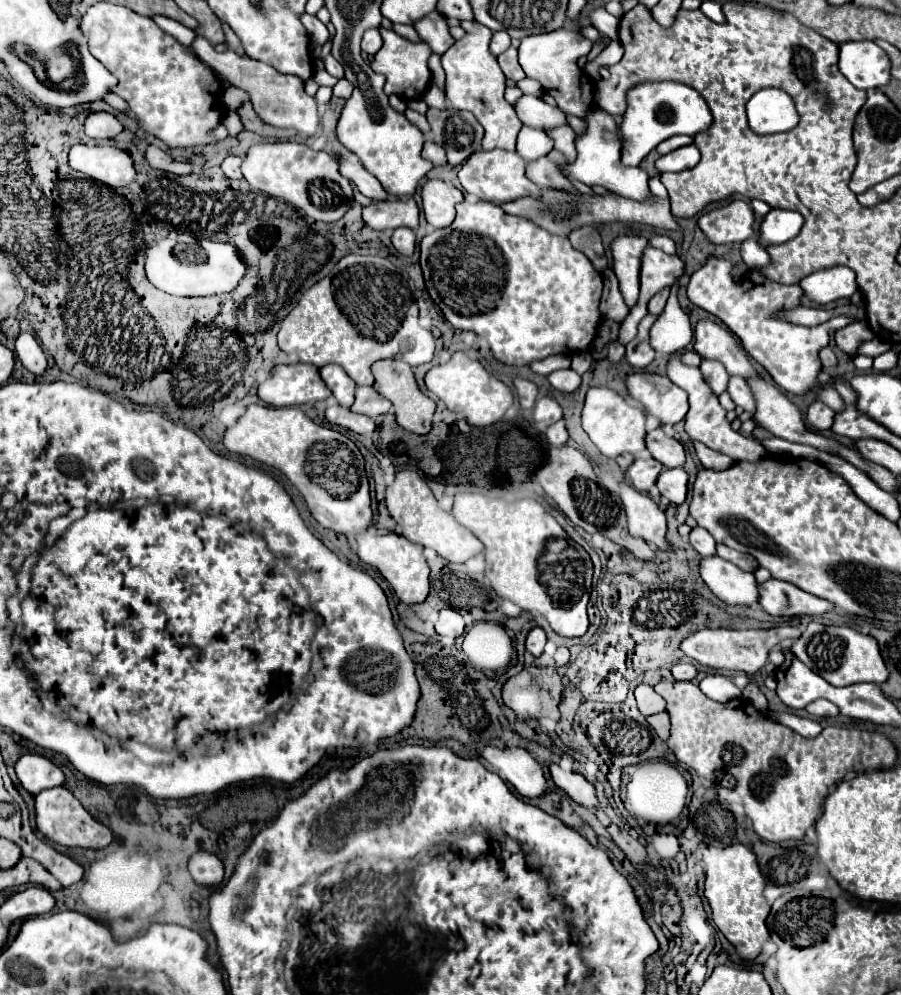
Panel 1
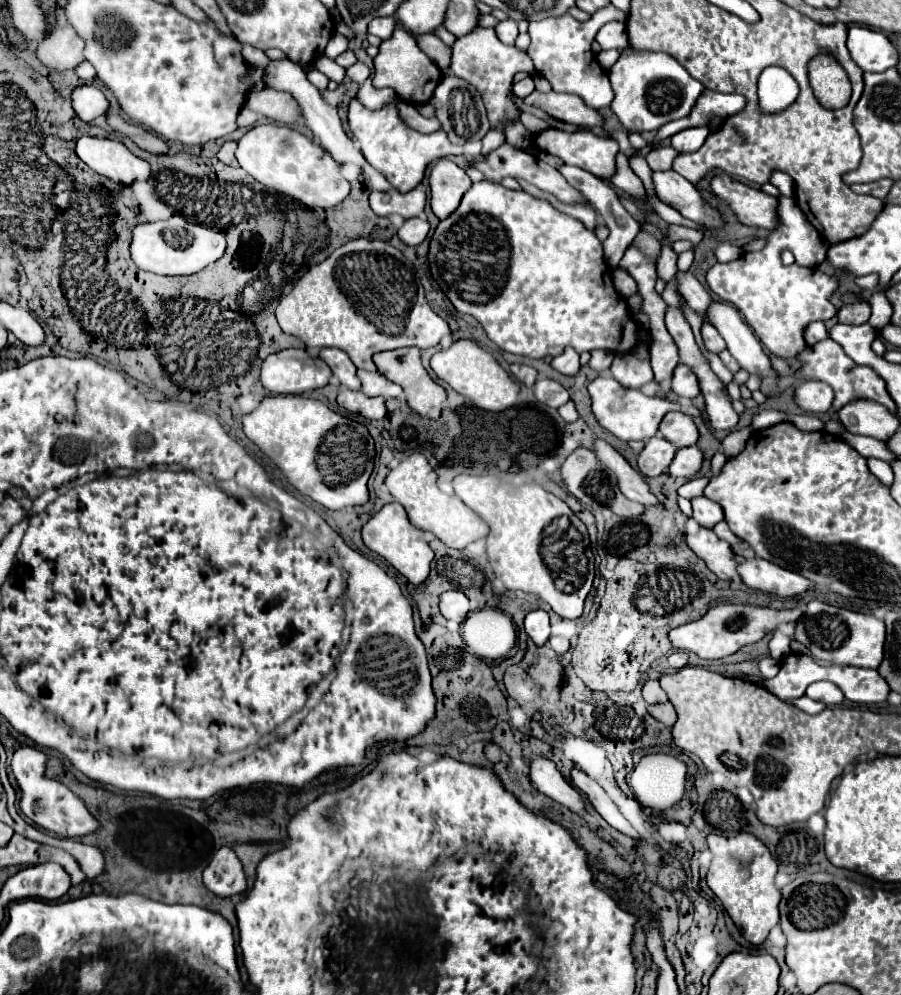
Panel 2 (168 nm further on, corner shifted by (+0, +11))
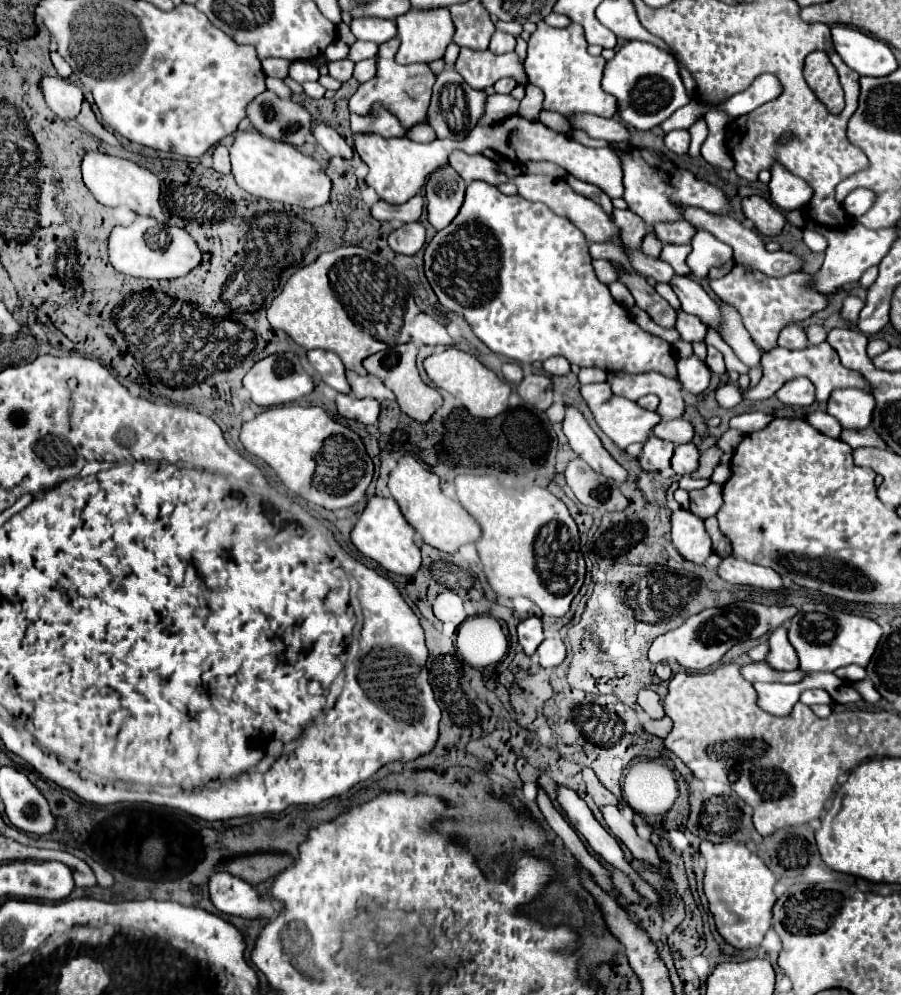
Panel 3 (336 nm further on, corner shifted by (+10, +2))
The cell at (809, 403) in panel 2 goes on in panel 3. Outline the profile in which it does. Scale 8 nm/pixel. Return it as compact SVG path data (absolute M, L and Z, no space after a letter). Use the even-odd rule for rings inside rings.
M792 379L786 383L786 387L778 389L776 397L786 405L786 407L810 407L814 403L814 385L808 379Z

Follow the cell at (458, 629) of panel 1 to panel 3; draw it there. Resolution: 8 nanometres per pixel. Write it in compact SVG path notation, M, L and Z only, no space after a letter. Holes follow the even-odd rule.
M452 591L440 593L440 595L434 599L432 609L434 609L436 619L440 619L442 623L452 621L454 625L460 625L460 623L466 619L466 611L464 611L462 599L460 599L456 593L452 593Z

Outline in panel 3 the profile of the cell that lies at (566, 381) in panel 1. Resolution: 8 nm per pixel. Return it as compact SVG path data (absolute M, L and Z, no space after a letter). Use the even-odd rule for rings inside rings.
M550 357L550 359L546 359L546 361L542 363L542 369L544 369L548 375L558 375L558 377L562 377L562 375L566 375L566 373L570 371L570 363L568 363L566 359L562 359L562 357Z

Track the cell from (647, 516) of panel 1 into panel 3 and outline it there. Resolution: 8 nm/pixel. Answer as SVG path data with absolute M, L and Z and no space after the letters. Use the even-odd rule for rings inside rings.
M566 407L566 417L562 425L564 425L564 435L568 437L568 445L582 461L594 467L594 471L614 479L618 485L628 481L628 471L610 457L610 453L602 447L600 439L590 429L590 425L586 423L584 415L578 409Z

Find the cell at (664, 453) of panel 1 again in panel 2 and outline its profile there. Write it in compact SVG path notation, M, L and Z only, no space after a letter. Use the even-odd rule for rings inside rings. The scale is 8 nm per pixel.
M668 412L660 422L660 434L668 438L676 448L692 446L698 440L698 428L684 412Z

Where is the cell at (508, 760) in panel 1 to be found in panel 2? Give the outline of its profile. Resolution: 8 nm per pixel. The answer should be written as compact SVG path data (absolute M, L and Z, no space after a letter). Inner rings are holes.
M534 756L530 764L530 780L536 784L536 788L542 794L564 804L568 810L576 812L578 816L586 816L584 796L560 774L560 770L552 760Z

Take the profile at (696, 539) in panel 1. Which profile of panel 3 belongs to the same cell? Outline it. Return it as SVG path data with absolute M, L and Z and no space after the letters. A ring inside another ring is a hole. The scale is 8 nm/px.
M710 483L706 489L690 491L690 511L700 519L708 519L708 515L716 515L722 505L722 487Z

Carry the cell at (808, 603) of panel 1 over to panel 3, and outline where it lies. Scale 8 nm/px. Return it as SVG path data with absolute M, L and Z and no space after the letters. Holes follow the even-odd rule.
M736 557L730 559L722 559L720 567L718 567L718 575L734 585L752 585L758 589L766 589L766 591L780 591L784 589L784 583L780 579L780 575L768 567L762 565L754 565Z

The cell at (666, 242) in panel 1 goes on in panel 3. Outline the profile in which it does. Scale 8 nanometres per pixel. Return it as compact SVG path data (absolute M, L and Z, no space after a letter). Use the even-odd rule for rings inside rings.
M664 245L660 259L670 263L678 275L690 275L690 267L686 267L688 255L690 255L690 245Z

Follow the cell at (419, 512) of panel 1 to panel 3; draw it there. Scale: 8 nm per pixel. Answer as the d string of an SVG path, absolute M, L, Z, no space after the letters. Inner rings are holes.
M400 457L396 469L390 473L388 491L390 497L398 503L404 519L416 529L416 533L420 533L424 543L428 543L430 547L436 547L444 553L456 553L462 545L474 543L480 537L480 525L474 521L474 517L468 515L458 501L442 495L438 475L426 471L414 457Z

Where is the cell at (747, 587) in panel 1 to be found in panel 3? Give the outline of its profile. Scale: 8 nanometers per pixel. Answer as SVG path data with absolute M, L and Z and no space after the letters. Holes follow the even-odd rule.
M676 509L672 513L672 543L686 561L696 565L704 565L712 555L712 543L704 521L686 509Z

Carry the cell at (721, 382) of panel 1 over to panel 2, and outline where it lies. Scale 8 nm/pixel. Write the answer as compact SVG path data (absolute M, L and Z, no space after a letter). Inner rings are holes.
M706 320L702 322L700 334L702 334L702 340L704 340L704 344L706 344L706 348L708 348L710 352L718 354L718 350L724 350L724 348L726 348L726 342L722 340L722 336L718 334L718 330L716 330L710 322L706 322Z

